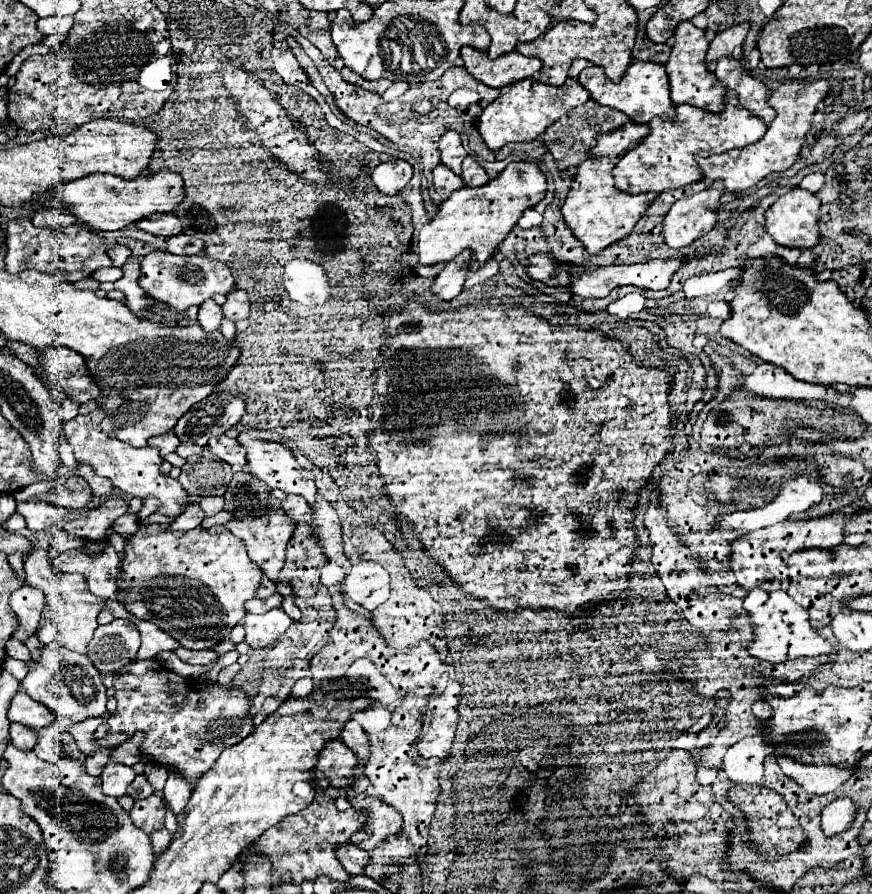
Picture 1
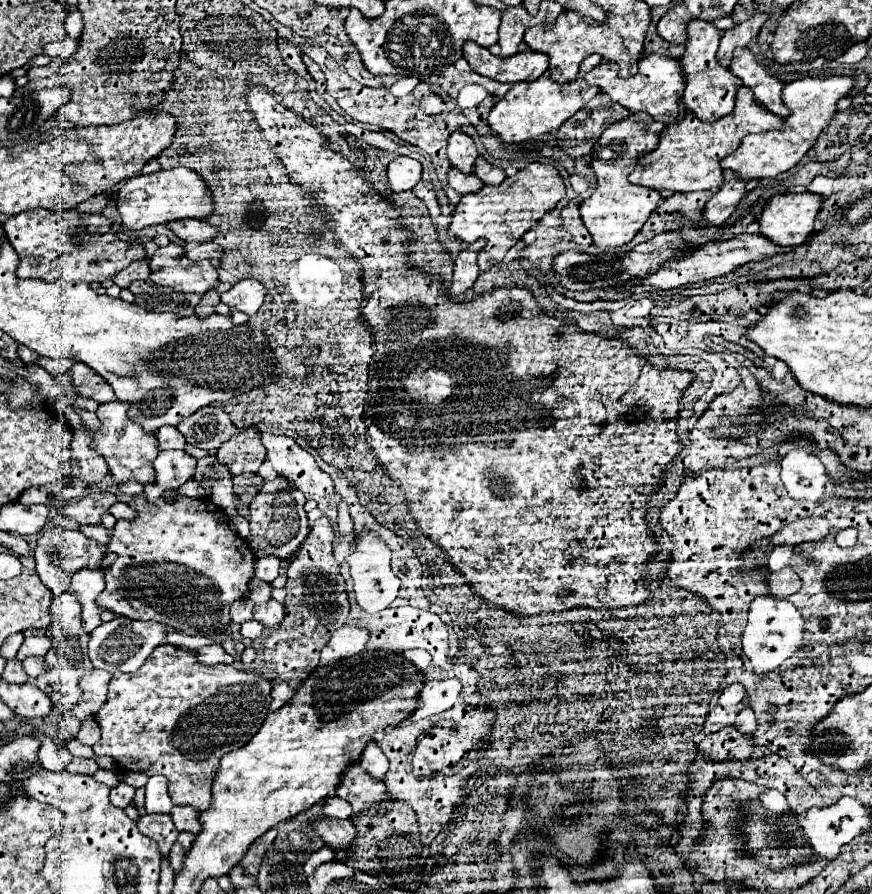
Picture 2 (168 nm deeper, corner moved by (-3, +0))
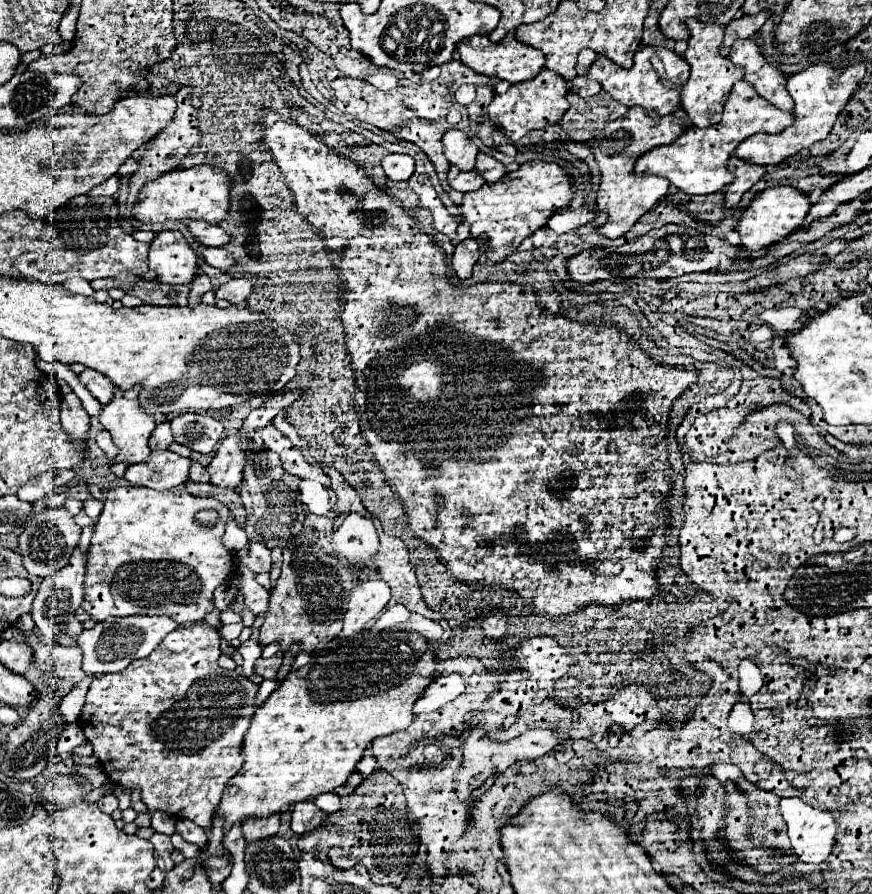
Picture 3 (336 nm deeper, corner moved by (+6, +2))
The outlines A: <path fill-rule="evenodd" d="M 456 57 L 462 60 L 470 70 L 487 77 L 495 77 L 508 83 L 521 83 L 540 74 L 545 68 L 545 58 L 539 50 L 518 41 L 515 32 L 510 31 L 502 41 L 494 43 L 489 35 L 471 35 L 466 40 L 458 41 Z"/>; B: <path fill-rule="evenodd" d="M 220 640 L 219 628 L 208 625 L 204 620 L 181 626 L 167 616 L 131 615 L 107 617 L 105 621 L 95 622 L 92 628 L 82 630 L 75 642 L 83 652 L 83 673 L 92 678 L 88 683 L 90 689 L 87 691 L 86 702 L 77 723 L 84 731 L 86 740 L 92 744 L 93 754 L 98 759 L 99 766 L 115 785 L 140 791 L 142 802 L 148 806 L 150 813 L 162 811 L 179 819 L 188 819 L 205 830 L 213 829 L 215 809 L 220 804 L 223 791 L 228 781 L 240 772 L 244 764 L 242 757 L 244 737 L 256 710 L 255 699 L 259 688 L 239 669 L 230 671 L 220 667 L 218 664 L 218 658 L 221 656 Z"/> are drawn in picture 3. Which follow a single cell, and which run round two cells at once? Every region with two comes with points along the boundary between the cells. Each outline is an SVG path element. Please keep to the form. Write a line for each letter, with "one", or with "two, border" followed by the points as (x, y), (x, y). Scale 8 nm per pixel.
A: one
B: two, border (180, 626), (172, 630), (146, 656), (135, 659), (122, 670), (91, 677)

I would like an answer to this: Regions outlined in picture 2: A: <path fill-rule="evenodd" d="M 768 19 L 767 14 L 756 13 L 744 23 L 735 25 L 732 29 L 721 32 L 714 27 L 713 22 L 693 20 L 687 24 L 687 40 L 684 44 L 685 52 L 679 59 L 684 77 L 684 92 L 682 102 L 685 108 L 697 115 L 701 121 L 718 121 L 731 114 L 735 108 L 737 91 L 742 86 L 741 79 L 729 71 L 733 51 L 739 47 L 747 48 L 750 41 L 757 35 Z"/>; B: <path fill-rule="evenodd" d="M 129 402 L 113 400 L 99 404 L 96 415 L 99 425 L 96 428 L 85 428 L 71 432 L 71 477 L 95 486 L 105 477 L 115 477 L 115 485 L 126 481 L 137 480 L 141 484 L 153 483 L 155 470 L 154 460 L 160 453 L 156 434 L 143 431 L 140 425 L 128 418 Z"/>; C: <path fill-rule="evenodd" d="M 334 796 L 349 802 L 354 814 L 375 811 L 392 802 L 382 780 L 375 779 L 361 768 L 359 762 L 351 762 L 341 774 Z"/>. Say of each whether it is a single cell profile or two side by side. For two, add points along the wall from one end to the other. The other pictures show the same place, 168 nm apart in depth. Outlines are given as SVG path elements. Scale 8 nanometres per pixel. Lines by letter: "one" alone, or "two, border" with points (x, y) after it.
A: two, border (722, 32), (715, 57), (727, 68)
B: two, border (88, 428), (87, 431), (91, 437), (91, 447), (105, 460), (109, 476)
C: one

